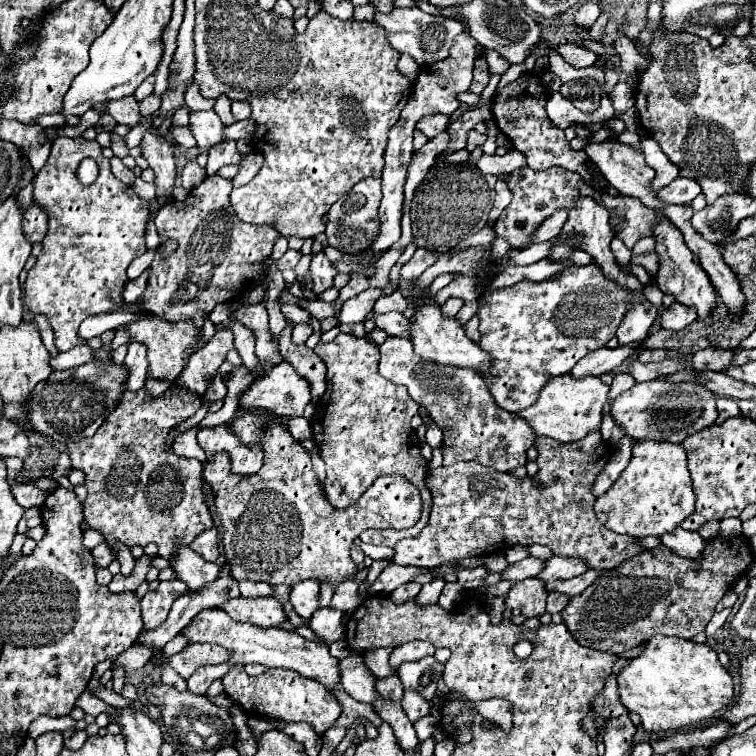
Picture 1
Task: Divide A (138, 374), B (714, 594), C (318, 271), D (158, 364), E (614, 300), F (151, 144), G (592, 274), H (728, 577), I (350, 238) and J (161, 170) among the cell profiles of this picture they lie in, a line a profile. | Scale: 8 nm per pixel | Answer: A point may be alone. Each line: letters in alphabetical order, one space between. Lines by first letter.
A
B H
C
D
E G
F J
I

